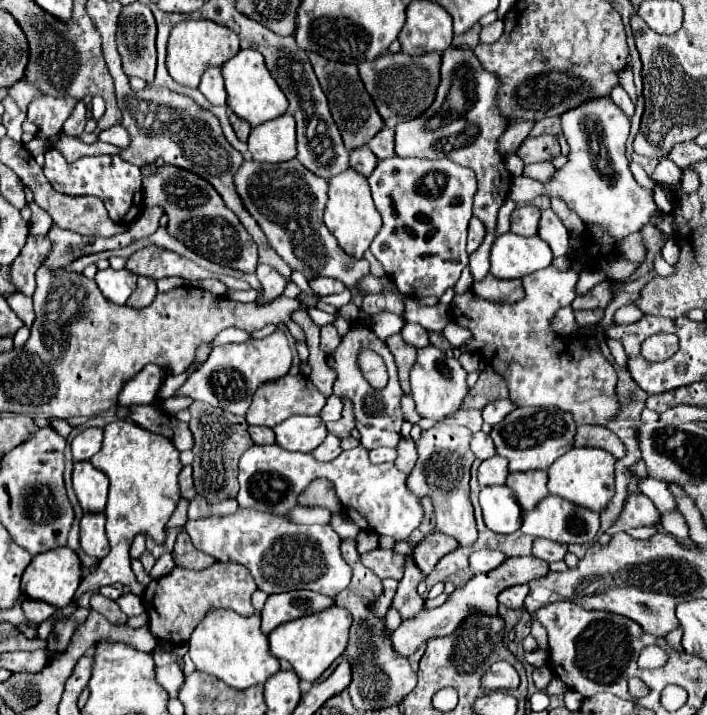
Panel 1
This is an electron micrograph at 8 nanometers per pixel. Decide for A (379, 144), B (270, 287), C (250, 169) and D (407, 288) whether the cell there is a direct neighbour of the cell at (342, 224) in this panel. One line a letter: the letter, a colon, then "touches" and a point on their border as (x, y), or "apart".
A: apart
B: apart
C: touches (330, 230)
D: touches (378, 212)

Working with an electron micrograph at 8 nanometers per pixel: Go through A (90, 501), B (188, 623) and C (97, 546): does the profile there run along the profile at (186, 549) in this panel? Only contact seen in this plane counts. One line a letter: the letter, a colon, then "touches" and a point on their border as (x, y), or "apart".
A: apart
B: touches (195, 569)
C: apart

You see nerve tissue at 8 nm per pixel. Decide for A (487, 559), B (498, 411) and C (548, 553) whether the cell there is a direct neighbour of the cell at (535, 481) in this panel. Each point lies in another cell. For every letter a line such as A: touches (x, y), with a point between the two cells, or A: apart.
A: apart
B: apart
C: apart

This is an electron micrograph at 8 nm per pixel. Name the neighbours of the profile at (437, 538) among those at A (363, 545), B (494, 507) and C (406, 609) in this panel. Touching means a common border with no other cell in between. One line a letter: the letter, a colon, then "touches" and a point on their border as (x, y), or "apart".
A: apart
B: apart
C: touches (417, 566)

